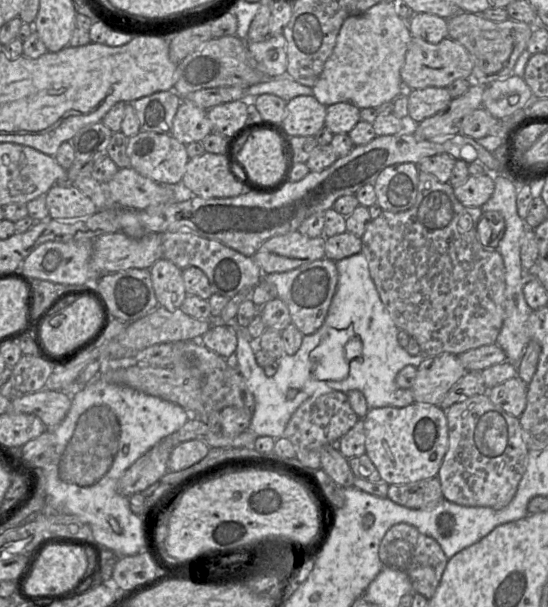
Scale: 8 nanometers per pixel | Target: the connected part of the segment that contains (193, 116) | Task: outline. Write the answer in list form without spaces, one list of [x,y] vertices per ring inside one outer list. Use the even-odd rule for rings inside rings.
[[[182,99],[173,119],[171,135],[187,145],[191,142],[202,142],[210,133],[211,122],[207,117],[207,110]]]

